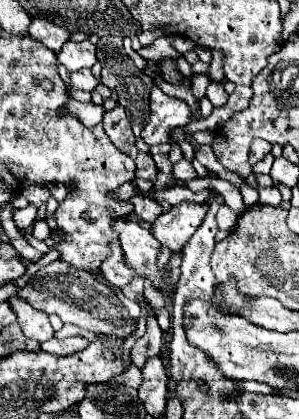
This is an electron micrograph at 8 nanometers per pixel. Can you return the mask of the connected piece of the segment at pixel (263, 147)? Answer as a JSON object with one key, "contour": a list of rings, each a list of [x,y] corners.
{"contour":[[[257,138],[257,140],[251,144],[249,162],[251,162],[251,164],[255,164],[255,162],[259,162],[261,158],[265,158],[269,152],[271,152],[271,144],[269,144],[269,142],[265,142],[265,140],[259,140],[259,138]]]}

